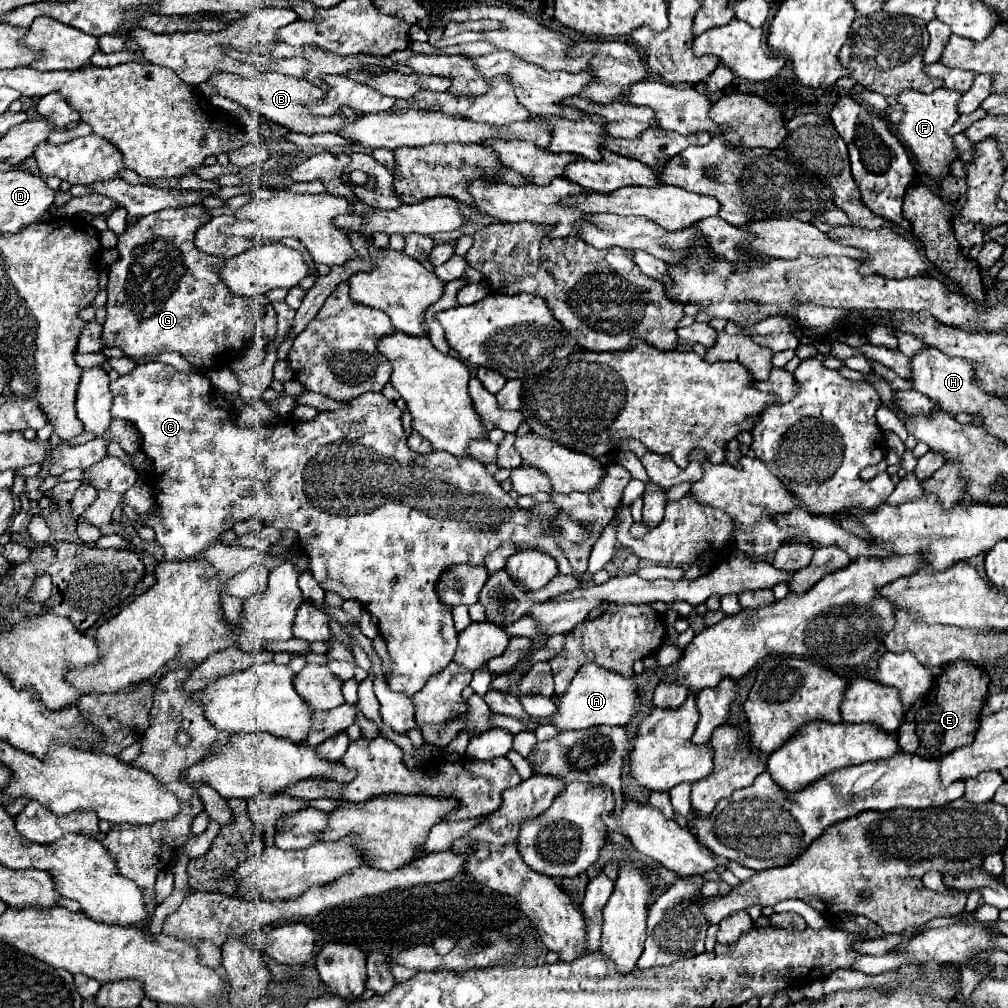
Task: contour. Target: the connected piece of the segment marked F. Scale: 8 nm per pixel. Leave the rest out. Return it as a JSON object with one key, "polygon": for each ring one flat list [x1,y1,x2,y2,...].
{"polygon":[[936,88,932,94,904,90,898,96,898,102,904,106,904,116,898,124,900,140,912,152,920,168,930,176,936,176,936,178,948,176,952,160,958,158,952,138,946,134,946,130,958,120,956,102,960,96,962,96,960,92,950,92,948,88]]}

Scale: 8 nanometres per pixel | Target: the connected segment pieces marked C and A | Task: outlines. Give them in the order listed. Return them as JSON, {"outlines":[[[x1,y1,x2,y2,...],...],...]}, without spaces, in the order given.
{"outlines":[[[146,362,138,368,134,368,130,374,120,376,116,382,110,384,110,390,114,394,112,400,112,416,114,418,122,418,132,422,142,436,142,450,148,454,148,458,154,462,154,470,158,474,158,483,155,483,154,498,156,498,156,514,144,514,140,516,142,520,146,520,146,526,152,526,156,530,156,542,164,548,166,552,166,560,182,560,186,556,194,556,200,550,204,550,208,544,212,542,220,542,222,532,230,530,234,526,234,522,246,520,250,516,256,516,260,520,264,520,266,524,278,528,278,530,294,530,298,534,298,540,304,548,304,552,310,558,310,570,314,574,314,578,318,580,318,584,322,586,324,592,336,592,338,596,342,596,344,600,354,598,358,602,362,602,364,610,368,610,372,616,378,618,378,628,380,634,384,636,386,644,388,644,388,654,392,658,392,668,388,672,388,688,392,692,402,692,406,696,412,696,414,692,418,692,422,688,422,684,426,684,426,680,430,676,434,676,434,672,440,672,442,668,446,668,452,662,454,656,454,648,456,648,456,630,454,630,454,621,451,608,442,603,436,594,436,580,438,576,450,566,450,564,482,564,484,556,496,548,502,546,502,542,512,540,516,546,520,546,522,542,532,542,534,538,540,536,550,536,550,532,544,532,546,528,546,520,538,520,534,516,530,516,530,510,524,508,510,508,510,502,516,502,508,492,504,492,500,488,500,484,486,472,486,468,468,456,456,458,450,456,448,452,438,452,432,450,428,454,418,454,414,450,408,448,406,444,406,434,401,423,402,410,396,406,396,402,388,400,384,394,376,394,376,392,368,392,366,396,358,396,358,400,348,402,344,408,340,410,332,410,332,412,320,412,312,422,278,422,278,424,268,424,268,426,254,426,254,428,240,428,238,424,234,424,234,420,230,418,230,412,226,412,224,408,214,408,214,404,210,406,210,380,206,376,200,374,182,374,176,368,162,364,162,362]],[[584,664,566,692,562,696,556,696,556,712,552,714,552,726,558,730,582,730,582,728,592,728,600,724,608,726,624,726,636,712,638,708,638,698,640,694,636,692,634,676,624,678,618,676,598,664]]]}

